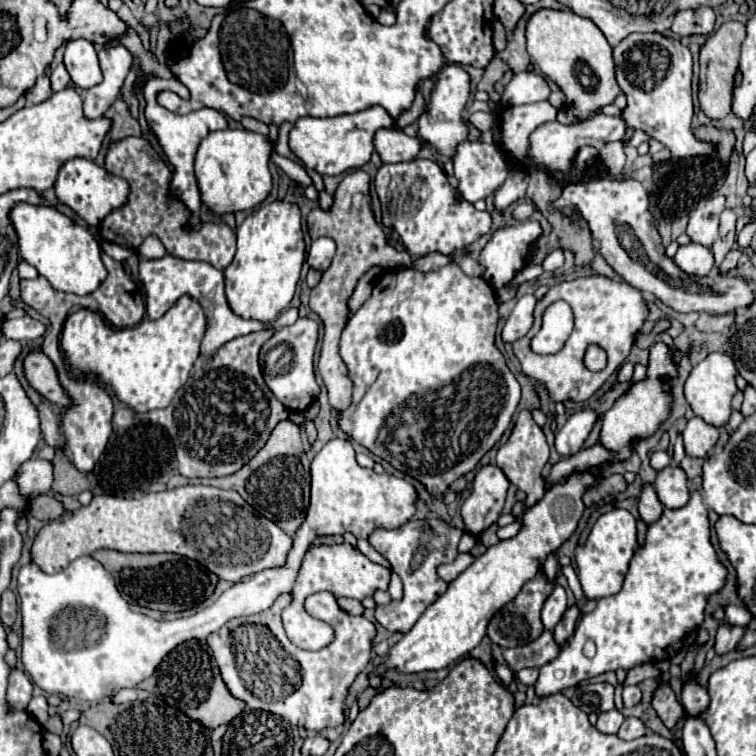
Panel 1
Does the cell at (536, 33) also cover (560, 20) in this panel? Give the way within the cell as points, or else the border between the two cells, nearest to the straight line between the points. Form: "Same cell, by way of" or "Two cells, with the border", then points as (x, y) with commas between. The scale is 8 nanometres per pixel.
Same cell, by way of (549, 30)

